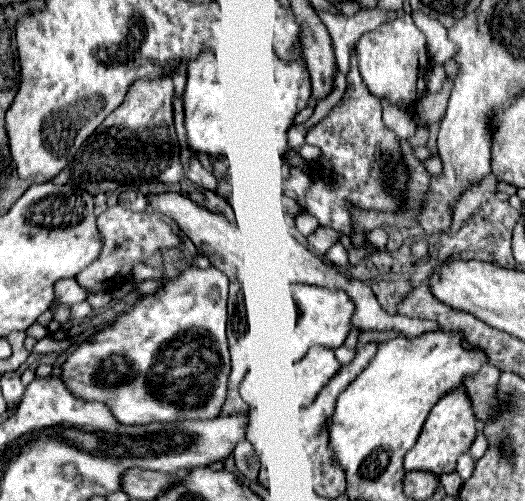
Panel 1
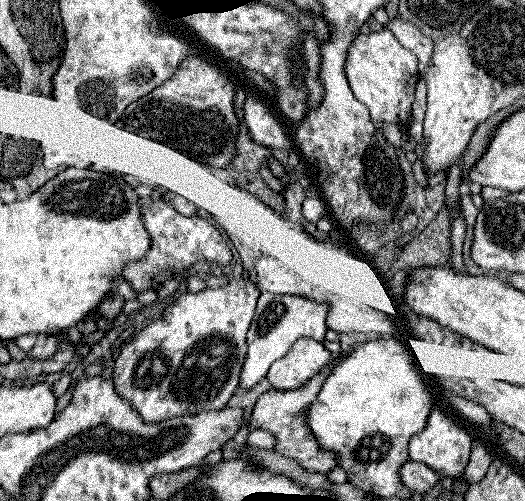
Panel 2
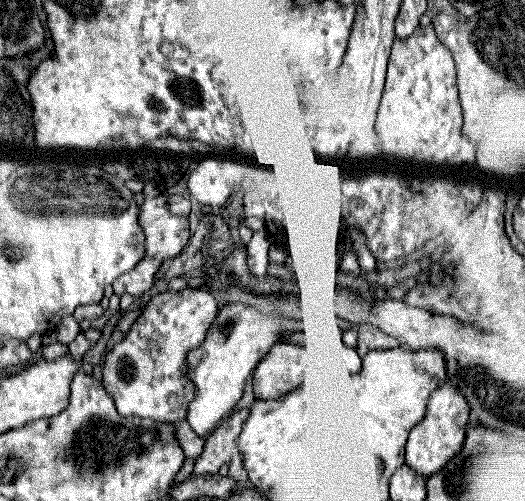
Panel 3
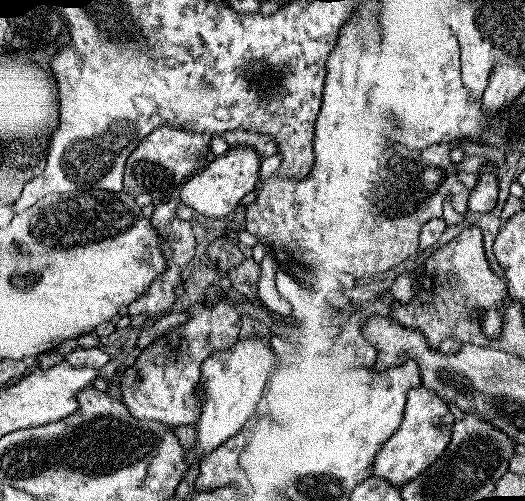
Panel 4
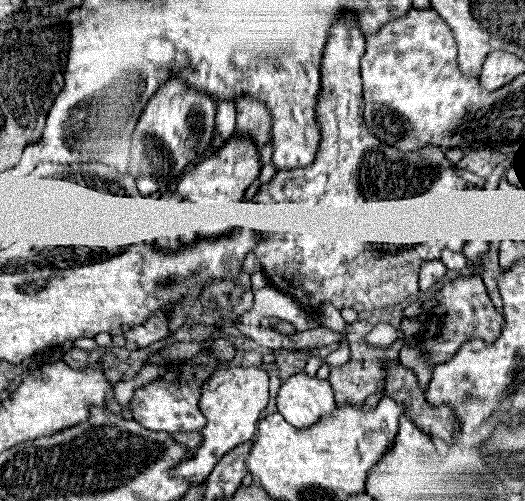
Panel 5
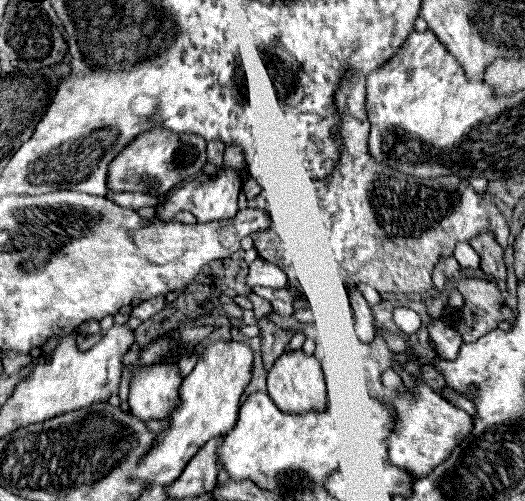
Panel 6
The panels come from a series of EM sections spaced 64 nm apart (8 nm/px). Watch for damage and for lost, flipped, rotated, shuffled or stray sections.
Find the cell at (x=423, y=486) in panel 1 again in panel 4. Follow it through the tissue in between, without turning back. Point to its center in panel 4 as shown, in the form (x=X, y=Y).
(x=376, y=499)

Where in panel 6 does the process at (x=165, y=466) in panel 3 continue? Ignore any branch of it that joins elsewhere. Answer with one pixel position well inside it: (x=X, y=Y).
(x=85, y=458)

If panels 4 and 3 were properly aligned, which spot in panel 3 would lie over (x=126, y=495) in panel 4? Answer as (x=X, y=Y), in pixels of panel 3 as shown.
(x=117, y=498)

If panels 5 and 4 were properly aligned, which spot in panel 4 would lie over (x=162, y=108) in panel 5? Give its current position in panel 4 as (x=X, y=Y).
(x=155, y=147)

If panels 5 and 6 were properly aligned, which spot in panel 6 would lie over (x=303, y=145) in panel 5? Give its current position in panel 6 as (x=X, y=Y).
(x=312, y=160)

